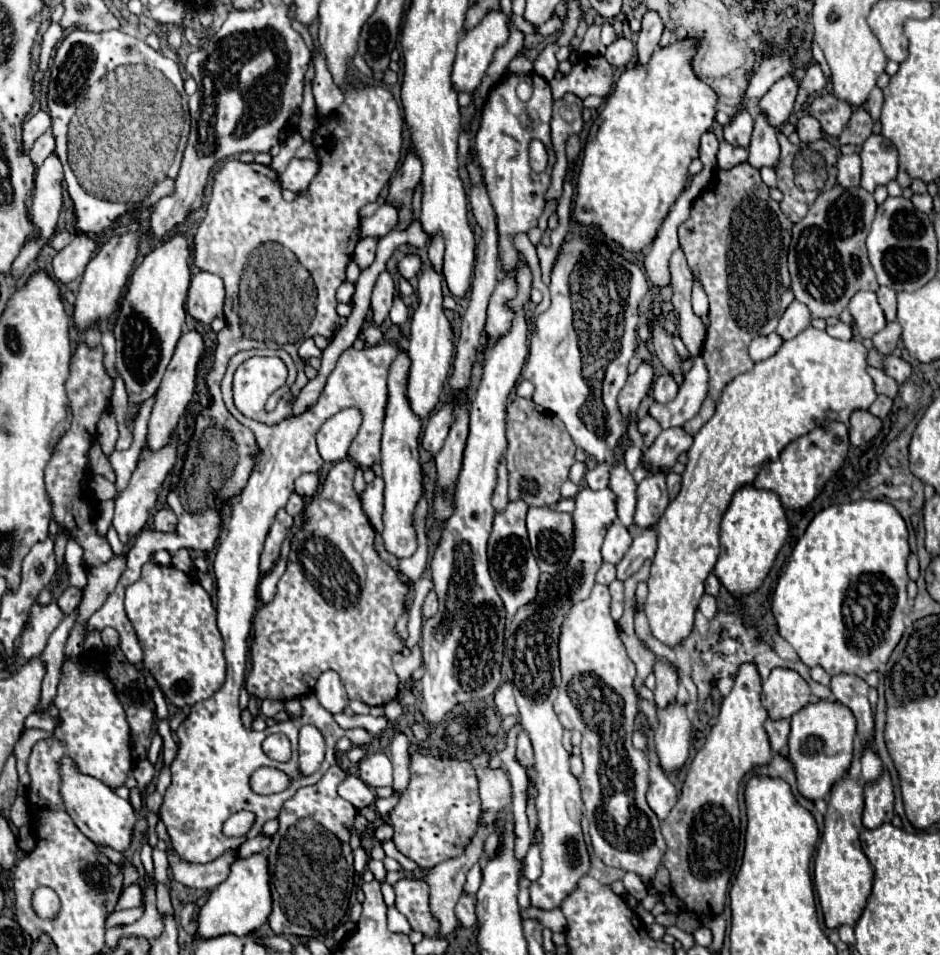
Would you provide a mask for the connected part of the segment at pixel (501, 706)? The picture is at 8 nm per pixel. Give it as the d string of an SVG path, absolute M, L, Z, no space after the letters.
M503 684L495 692L495 706L501 712L501 716L519 716L519 710L517 710L515 698L513 698L513 690L509 684Z

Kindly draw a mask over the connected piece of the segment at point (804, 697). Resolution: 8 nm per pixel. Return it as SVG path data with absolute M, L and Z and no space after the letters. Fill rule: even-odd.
M775 668L763 682L761 704L771 720L787 720L811 700L807 682L793 670Z

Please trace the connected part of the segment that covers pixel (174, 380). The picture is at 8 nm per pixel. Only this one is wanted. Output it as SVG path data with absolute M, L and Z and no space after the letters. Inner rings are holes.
M187 330L181 334L179 342L177 342L177 348L175 348L175 354L167 366L167 372L163 376L163 382L157 390L157 400L155 400L155 406L153 406L153 412L151 412L151 418L149 418L149 432L147 432L147 446L151 450L157 450L161 446L165 446L165 442L169 440L171 432L175 430L181 414L185 412L187 404L191 402L193 398L193 392L195 392L195 378L197 378L197 364L199 364L199 358L205 350L205 344L203 344L203 336L197 332L197 330Z

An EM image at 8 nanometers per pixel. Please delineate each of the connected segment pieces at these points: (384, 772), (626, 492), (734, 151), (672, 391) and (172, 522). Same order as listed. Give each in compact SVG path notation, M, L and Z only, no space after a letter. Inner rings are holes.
M371 752L359 762L359 778L371 786L391 786L393 784L393 766L387 754Z
M621 462L621 466L617 466L617 470L613 470L611 480L609 480L609 488L617 496L619 520L627 528L631 528L633 526L633 512L635 512L635 488L637 488L637 484L633 482L633 476L625 470L623 462Z
M725 140L719 144L719 152L717 152L717 172L723 170L731 170L733 166L747 162L747 150L729 146Z
M671 374L657 376L655 382L653 382L653 398L655 398L659 404L671 402L671 400L677 396L677 390L679 390L679 386L673 382Z
M171 508L157 510L157 514L155 514L155 530L173 532L175 526L177 526L177 518L175 518L175 514L173 514Z

